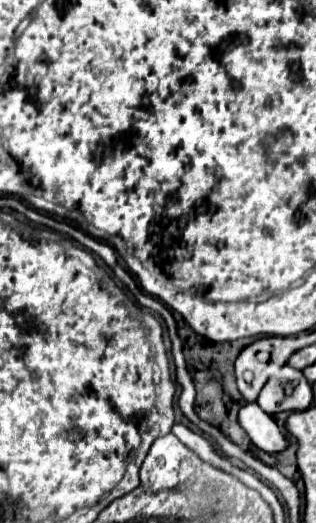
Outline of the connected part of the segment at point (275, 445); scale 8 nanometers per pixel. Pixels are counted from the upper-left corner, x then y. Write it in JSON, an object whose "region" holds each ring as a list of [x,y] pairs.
{"region":[[[248,403],[240,409],[238,423],[250,437],[250,441],[262,451],[276,453],[288,445],[286,433],[282,433],[276,421],[268,413],[264,413],[256,403]]]}

